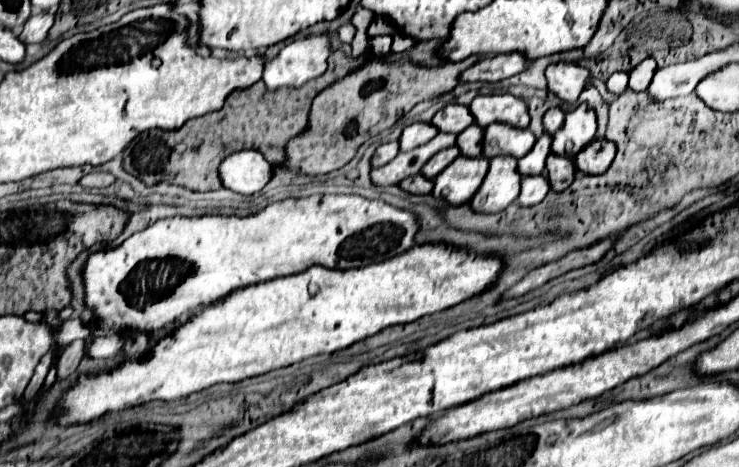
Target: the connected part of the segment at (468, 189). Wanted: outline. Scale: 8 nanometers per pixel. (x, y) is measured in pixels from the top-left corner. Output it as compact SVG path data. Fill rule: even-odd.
M459 156L449 164L437 178L433 194L447 198L449 204L463 204L473 198L475 190L481 186L489 168L489 158L469 158Z

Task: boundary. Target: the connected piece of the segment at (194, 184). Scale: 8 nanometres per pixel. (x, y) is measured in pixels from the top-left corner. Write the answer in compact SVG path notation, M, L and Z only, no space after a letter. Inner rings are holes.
M333 50L329 56L329 68L323 76L305 82L301 88L277 88L267 90L265 82L259 80L257 84L245 88L245 96L249 96L245 102L239 98L239 92L229 94L225 100L225 106L219 112L205 114L201 118L189 120L179 130L149 130L137 136L129 148L123 152L123 168L141 178L145 184L157 184L157 182L173 182L179 186L185 186L189 190L219 190L223 188L219 178L219 164L225 156L231 152L243 150L243 148L255 148L261 152L271 166L281 166L285 156L285 146L291 138L299 136L307 128L307 118L311 110L311 102L315 94L331 86L333 82L345 78L349 72L359 70L359 66L367 64L373 58L373 54L363 54L359 58L349 58L343 50ZM239 114L249 114L247 118L237 118Z

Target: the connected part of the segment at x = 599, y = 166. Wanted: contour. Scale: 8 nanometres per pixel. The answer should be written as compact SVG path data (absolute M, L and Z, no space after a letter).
M605 138L593 140L591 144L585 146L585 150L581 150L581 154L577 154L575 166L587 174L603 174L609 168L609 164L613 162L615 152L617 152L617 148L613 142L609 142Z

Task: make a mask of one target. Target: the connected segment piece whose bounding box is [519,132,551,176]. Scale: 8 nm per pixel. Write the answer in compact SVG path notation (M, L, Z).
M545 132L533 146L533 150L519 160L519 172L523 176L529 174L541 174L545 172L545 160L551 154L551 136Z

